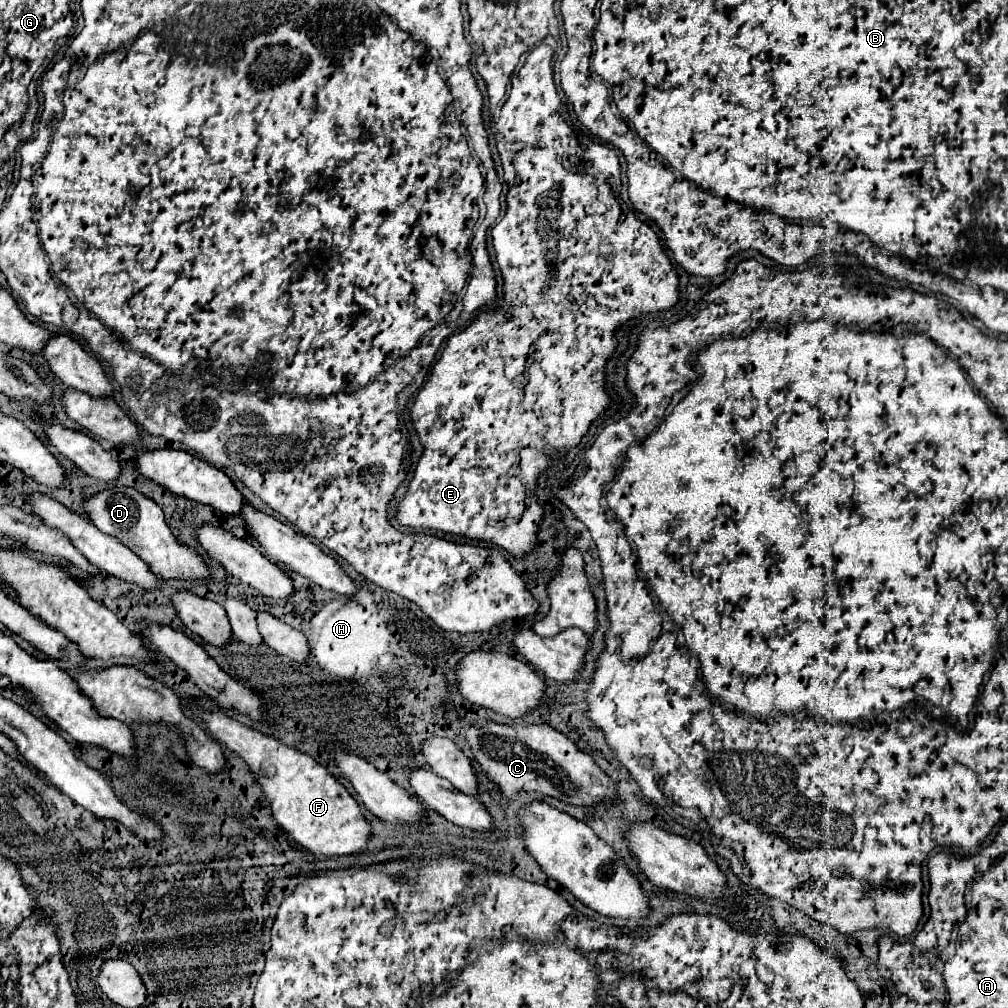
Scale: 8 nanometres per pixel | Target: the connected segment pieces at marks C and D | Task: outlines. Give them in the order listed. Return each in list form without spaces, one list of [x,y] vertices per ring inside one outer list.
[[[486,719],[468,727],[466,741],[472,749],[474,761],[508,797],[516,791],[540,791],[564,803],[588,807],[614,795],[612,781],[592,761],[592,757],[582,753],[566,735],[554,731],[546,723],[508,725]]]
[[[108,487],[102,489],[88,499],[84,499],[86,517],[104,533],[116,537],[122,545],[134,551],[152,573],[162,575],[164,579],[208,579],[208,567],[204,565],[202,557],[176,541],[172,531],[164,521],[162,509],[146,495],[136,491],[134,487]]]

